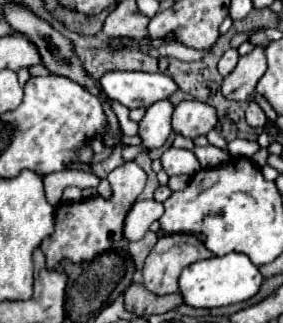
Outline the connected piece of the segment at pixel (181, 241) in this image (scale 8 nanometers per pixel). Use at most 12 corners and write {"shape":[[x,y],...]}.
{"shape":[[193,234],[161,236],[141,270],[157,296],[181,270],[213,258]]}

